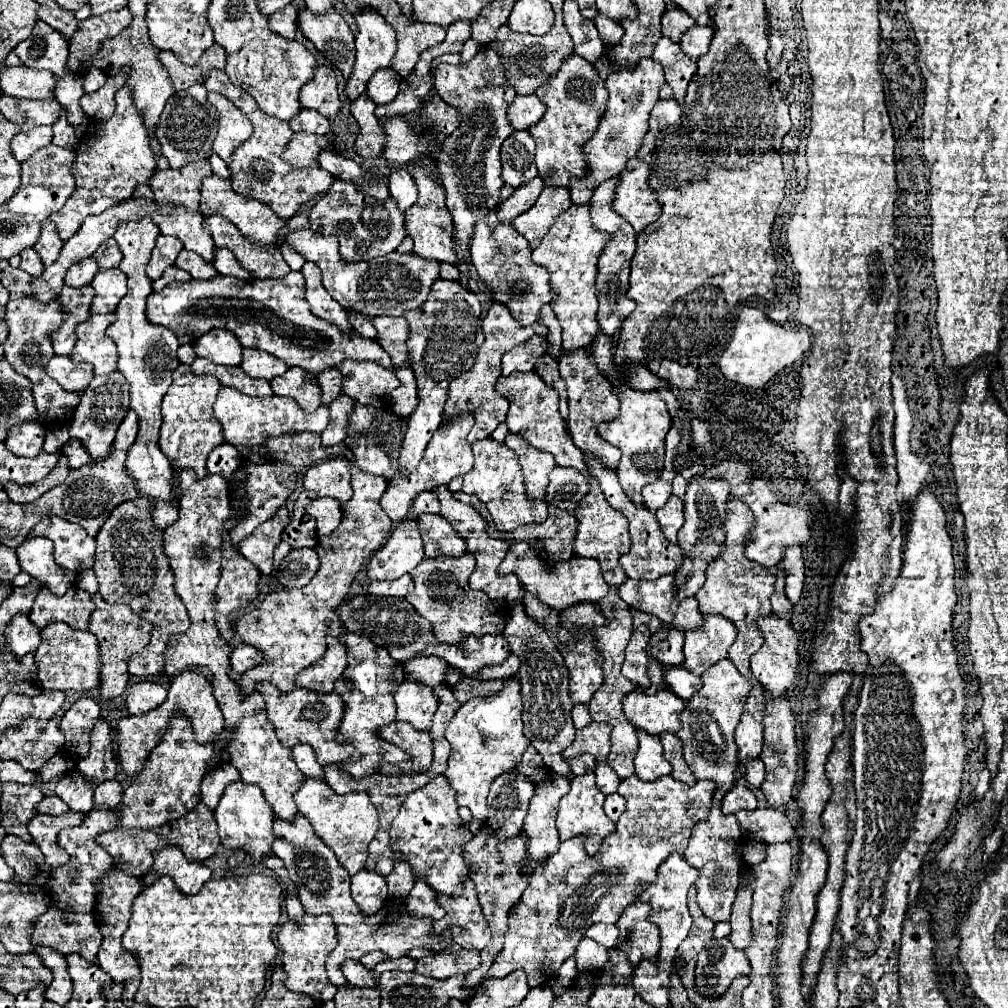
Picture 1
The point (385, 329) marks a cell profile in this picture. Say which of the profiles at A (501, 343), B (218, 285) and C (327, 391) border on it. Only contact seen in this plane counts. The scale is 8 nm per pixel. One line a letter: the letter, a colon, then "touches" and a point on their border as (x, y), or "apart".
A: apart
B: touches (385, 351)
C: apart

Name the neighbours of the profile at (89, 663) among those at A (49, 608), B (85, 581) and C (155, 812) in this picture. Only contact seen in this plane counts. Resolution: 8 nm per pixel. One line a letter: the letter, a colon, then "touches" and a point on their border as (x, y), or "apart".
A: touches (64, 623)
B: apart
C: apart

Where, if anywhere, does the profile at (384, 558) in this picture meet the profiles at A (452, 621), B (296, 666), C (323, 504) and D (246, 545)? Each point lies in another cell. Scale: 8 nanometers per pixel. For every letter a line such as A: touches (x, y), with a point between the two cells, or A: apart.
A: touches (418, 564)
B: touches (378, 548)
C: apart
D: apart

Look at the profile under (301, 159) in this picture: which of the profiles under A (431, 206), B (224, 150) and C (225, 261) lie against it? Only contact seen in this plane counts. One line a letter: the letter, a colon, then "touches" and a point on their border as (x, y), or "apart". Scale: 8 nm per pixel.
A: apart
B: apart
C: apart

